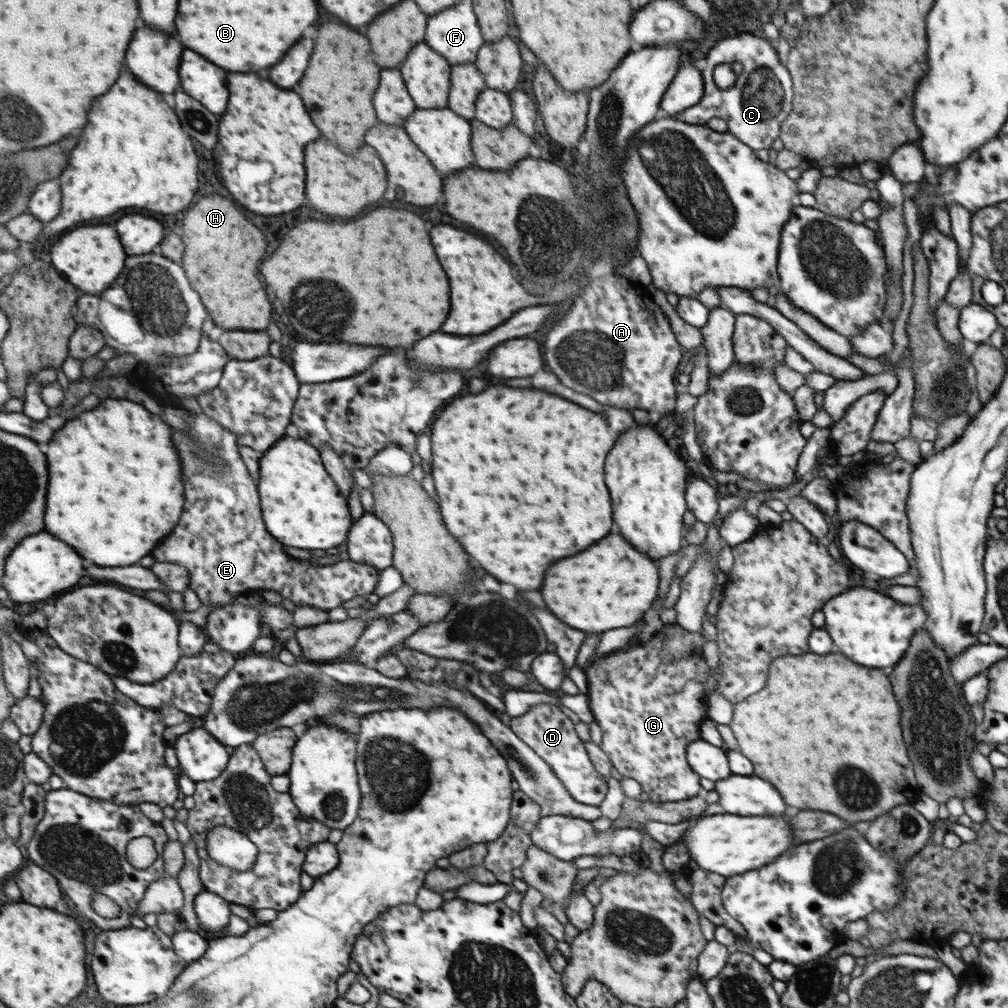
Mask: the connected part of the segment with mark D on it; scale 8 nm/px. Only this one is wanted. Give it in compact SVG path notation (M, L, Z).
M556 705L532 706L522 716L511 717L509 728L552 769L573 800L585 805L599 806L607 790L605 778L589 762L587 749L576 733L575 724L567 720L567 715L561 713Z

